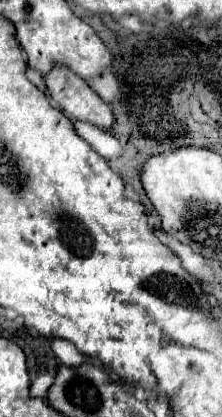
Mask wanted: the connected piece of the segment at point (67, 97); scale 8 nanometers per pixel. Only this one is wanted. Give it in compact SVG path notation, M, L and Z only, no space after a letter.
M56 66L46 76L48 94L72 122L86 122L102 130L112 130L112 108L90 88L90 84L64 66Z

